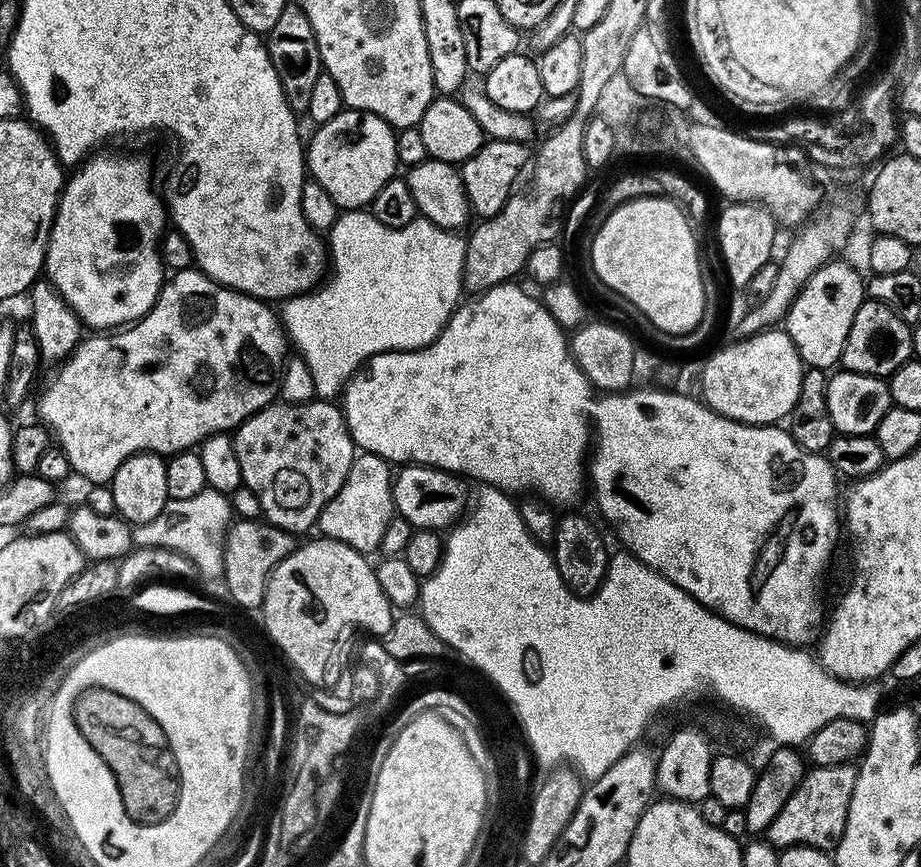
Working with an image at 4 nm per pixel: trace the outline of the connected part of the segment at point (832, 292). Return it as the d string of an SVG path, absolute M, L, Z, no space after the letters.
M826 263L805 282L782 324L801 361L809 369L832 370L840 364L840 355L846 346L846 334L850 334L854 314L858 314L858 306L865 298L865 281L860 281L859 274L848 264Z

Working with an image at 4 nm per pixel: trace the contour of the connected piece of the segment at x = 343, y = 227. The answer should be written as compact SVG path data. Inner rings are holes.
M344 210L337 215L334 226L330 229L330 273L329 276L313 291L305 292L304 295L291 295L283 301L284 309L279 309L278 316L282 321L283 331L287 339L296 343L299 355L308 364L313 376L316 377L317 385L322 386L328 392L332 392L341 387L363 365L365 362L377 356L382 352L414 352L423 350L430 344L433 344L440 336L444 325L448 323L448 317L452 315L461 299L460 292L465 287L465 237L457 234L455 231L448 231L439 228L434 222L423 218L417 218L410 221L401 228L387 228L382 222L378 222L376 217L368 210Z

